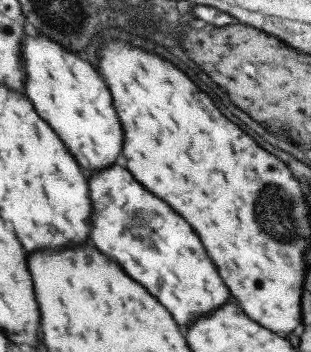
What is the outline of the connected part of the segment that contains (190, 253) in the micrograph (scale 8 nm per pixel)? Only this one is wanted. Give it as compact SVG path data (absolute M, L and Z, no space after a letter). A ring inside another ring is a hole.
M115 163L99 172L91 172L89 186L93 190L93 242L111 258L121 260L121 266L125 266L137 282L149 286L149 290L173 310L181 326L187 326L201 312L211 312L233 301L232 291L219 276L217 266L191 224L137 182L125 166ZM135 228L145 228L145 234L135 232Z

